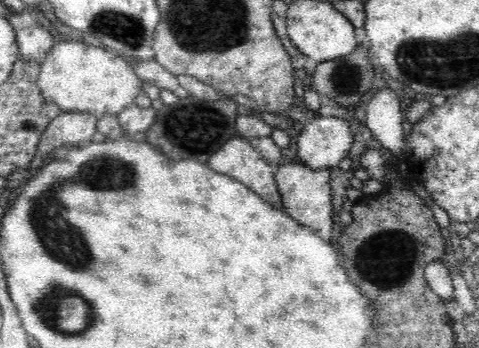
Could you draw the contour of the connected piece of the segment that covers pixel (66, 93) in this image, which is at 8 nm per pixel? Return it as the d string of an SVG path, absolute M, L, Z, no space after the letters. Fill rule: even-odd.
M66 40L54 45L42 59L37 86L44 99L55 103L62 111L93 113L101 117L120 113L134 104L134 99L143 89L142 83L132 65L115 50Z

